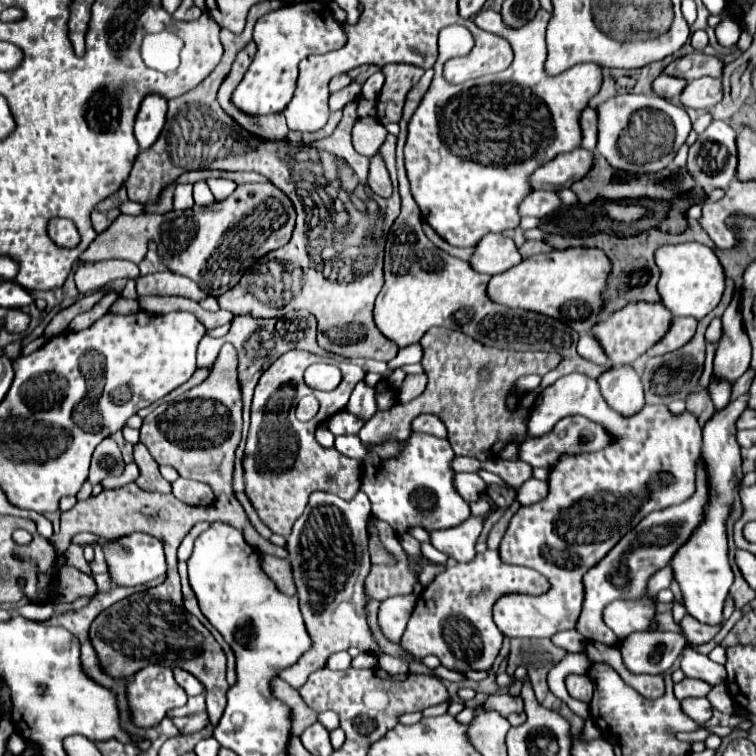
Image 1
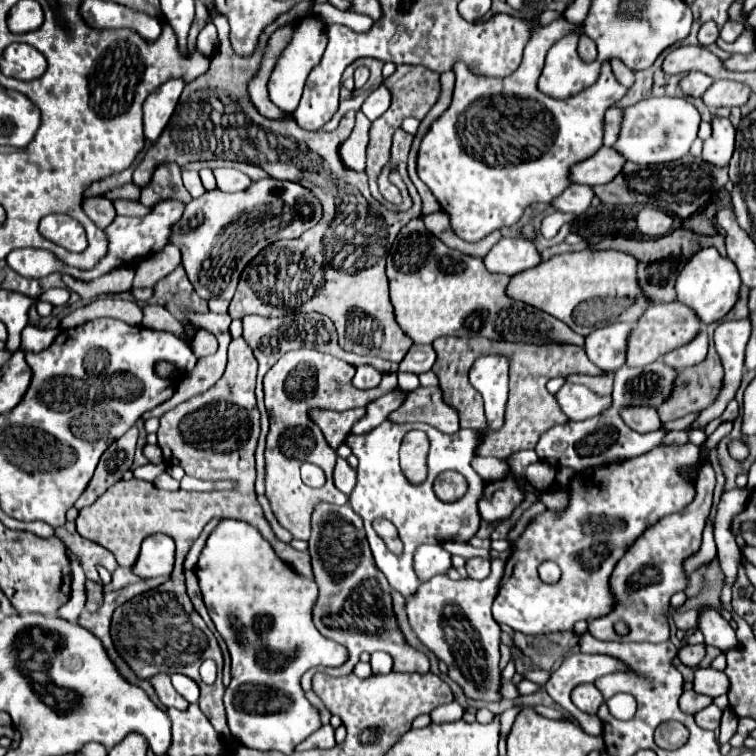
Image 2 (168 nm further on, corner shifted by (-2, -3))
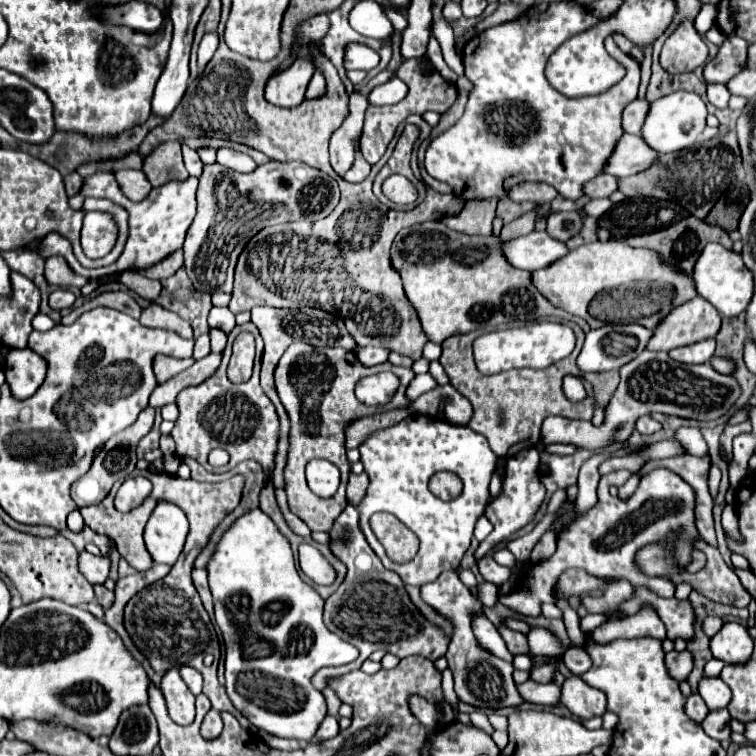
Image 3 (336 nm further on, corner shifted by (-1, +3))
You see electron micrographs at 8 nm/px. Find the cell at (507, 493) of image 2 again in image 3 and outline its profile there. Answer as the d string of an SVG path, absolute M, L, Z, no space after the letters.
M532 447L528 451L520 451L518 455L514 455L512 459L506 461L506 477L504 477L504 489L500 493L498 499L494 499L488 507L486 507L486 517L494 523L494 531L490 537L486 537L479 544L475 551L475 558L481 559L488 552L498 547L502 541L510 539L518 529L522 529L524 525L528 525L536 511L540 509L544 495L546 495L546 487L540 481L540 473L538 473L538 465L540 465L540 453Z

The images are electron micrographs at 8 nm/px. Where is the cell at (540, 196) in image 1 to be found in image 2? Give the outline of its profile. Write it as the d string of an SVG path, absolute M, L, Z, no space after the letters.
M569 185L559 197L551 201L551 207L561 213L581 215L593 199L593 191L587 185Z

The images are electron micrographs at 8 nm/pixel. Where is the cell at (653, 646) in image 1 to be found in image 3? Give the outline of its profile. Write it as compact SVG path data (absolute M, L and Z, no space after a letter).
M706 617L704 619L704 633L708 637L714 637L722 629L722 625L724 625L724 621L720 617Z

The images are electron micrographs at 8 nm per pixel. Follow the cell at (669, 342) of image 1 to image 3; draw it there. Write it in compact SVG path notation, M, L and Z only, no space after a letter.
M704 339L704 341L698 341L694 345L672 349L670 355L672 355L672 359L676 359L680 363L706 363L714 355L714 349L716 349L716 341Z

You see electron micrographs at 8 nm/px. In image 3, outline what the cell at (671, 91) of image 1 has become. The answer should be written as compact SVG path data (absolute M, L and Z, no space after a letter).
M736 35L726 37L718 55L704 67L708 83L728 83L748 63L748 43Z

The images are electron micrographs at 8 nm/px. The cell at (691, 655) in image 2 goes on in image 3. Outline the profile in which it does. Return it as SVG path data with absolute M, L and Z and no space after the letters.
M670 651L670 653L666 653L664 663L666 663L668 675L676 681L684 681L692 671L692 655L688 651L682 651L682 653Z

